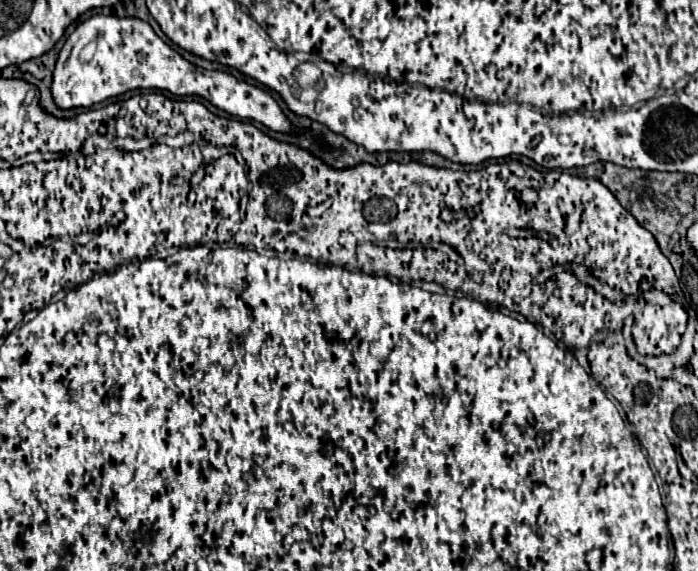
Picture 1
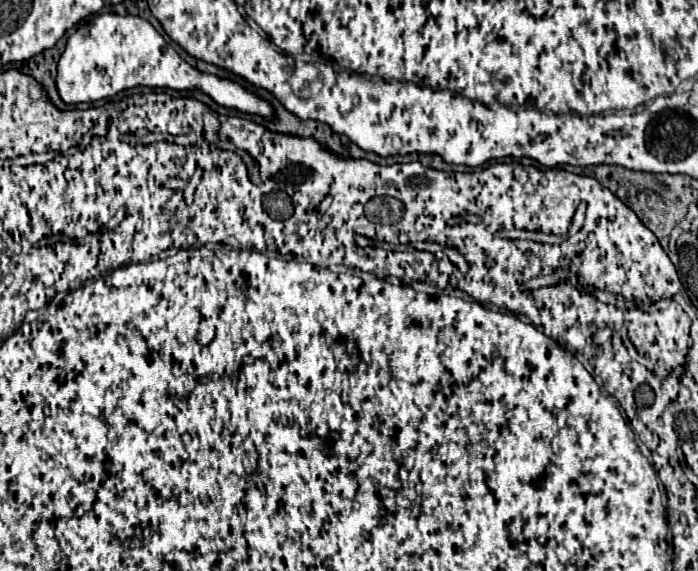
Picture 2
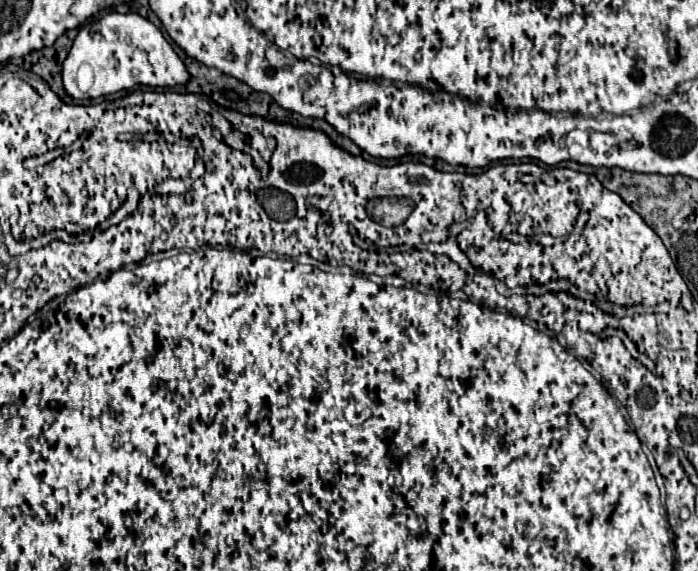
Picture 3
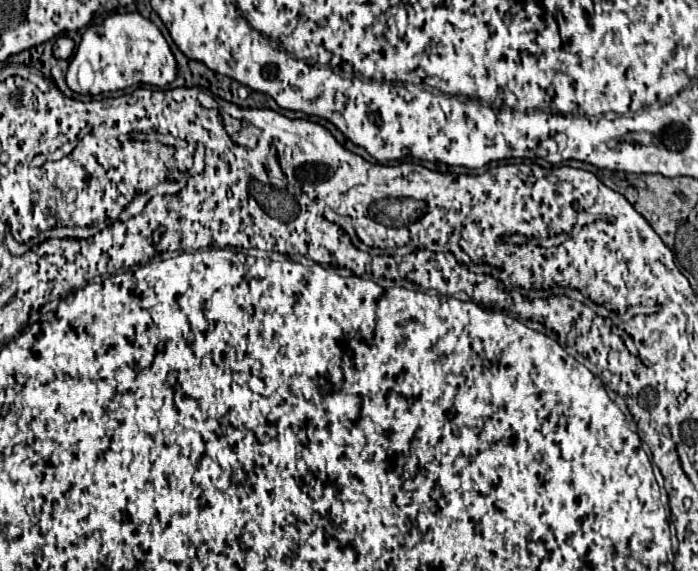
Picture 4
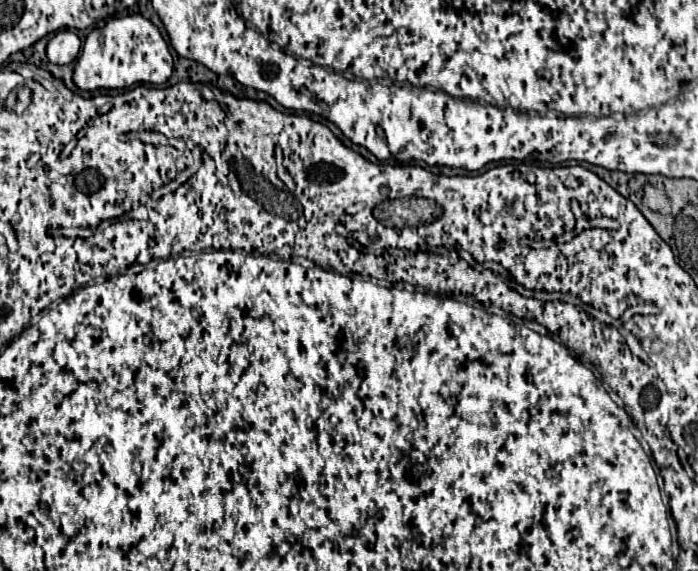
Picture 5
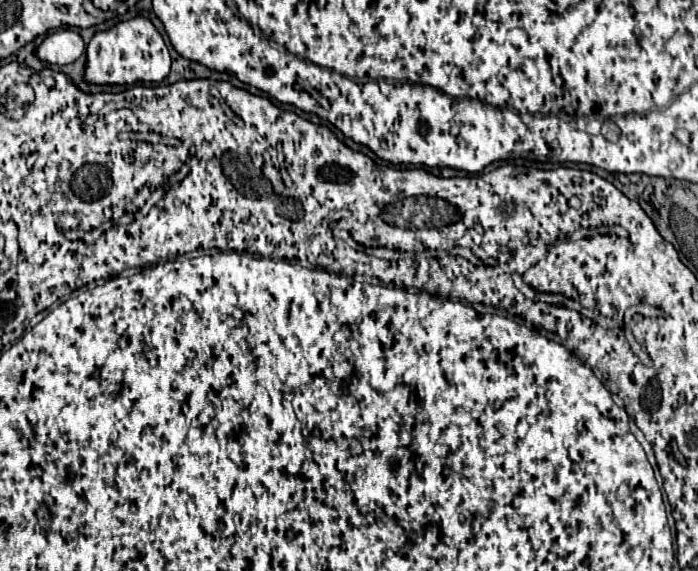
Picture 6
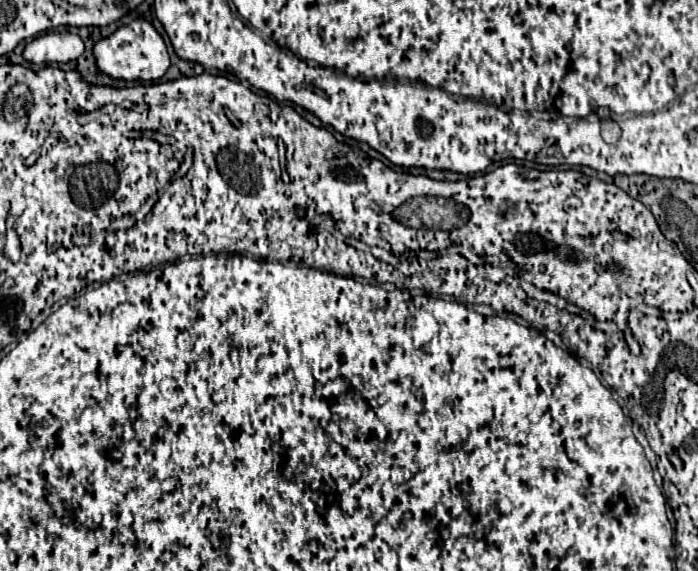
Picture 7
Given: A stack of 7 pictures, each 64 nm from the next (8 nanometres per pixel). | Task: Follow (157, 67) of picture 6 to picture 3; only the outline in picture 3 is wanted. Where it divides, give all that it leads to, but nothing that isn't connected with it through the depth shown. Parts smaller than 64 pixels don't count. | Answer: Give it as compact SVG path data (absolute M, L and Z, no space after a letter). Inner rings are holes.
M109 12L84 24L62 62L62 84L70 98L100 98L136 84L153 88L184 86L190 74L162 32L140 14Z

